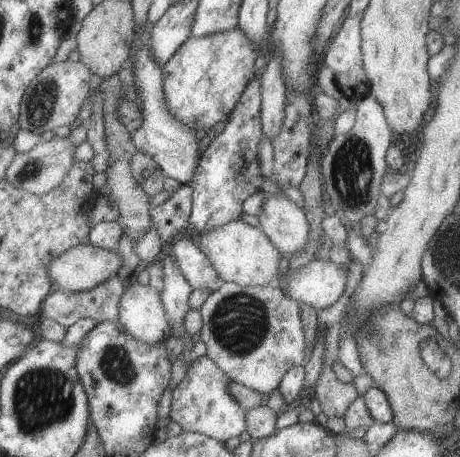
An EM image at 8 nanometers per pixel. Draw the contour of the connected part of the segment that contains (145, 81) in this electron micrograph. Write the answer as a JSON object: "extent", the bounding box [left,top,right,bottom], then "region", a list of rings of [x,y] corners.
{"extent":[130,22,200,186],"region":[[[145,22],[143,25],[134,26],[134,40],[130,45],[130,61],[132,62],[132,76],[134,87],[140,98],[140,112],[142,115],[141,125],[130,132],[130,138],[137,150],[147,154],[156,164],[164,176],[173,178],[181,186],[191,183],[194,169],[197,167],[200,154],[197,152],[195,130],[184,126],[168,110],[164,100],[162,88],[162,68],[153,60],[150,50],[150,31],[152,23]]]}

